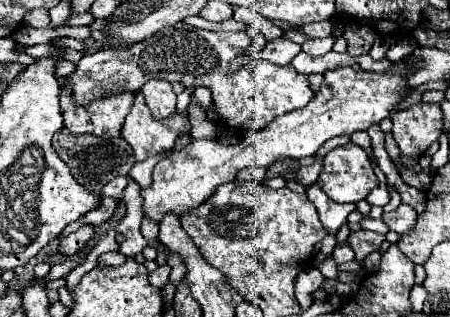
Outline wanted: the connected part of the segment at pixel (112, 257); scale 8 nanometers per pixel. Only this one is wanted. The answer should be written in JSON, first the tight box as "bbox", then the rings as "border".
{"bbox":[97,251,126,266],"border":[[[118,251],[115,252],[108,252],[105,254],[102,254],[98,260],[97,264],[101,266],[117,266],[122,265],[126,261],[126,257],[119,253]]]}

